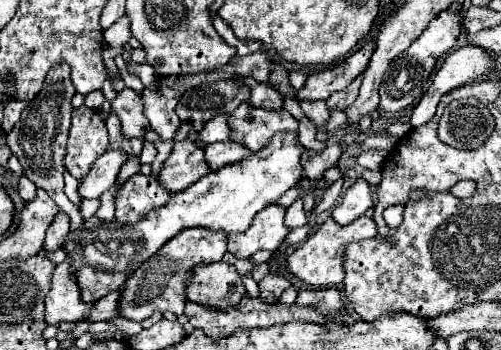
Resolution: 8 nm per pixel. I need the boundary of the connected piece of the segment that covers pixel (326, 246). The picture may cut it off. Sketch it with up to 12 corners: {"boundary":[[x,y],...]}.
{"boundary":[[332,217],[290,257],[288,269],[312,287],[344,281],[344,249],[376,235],[374,219]]}

